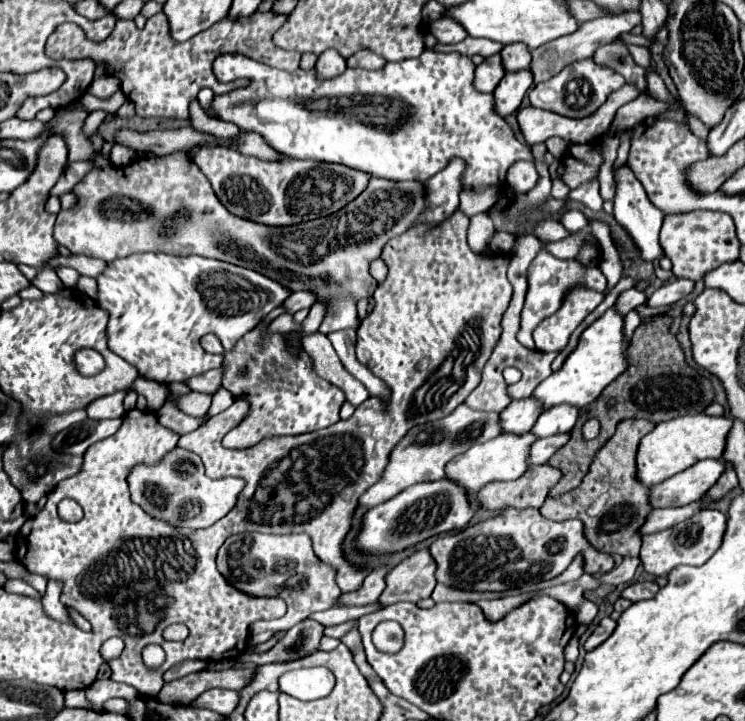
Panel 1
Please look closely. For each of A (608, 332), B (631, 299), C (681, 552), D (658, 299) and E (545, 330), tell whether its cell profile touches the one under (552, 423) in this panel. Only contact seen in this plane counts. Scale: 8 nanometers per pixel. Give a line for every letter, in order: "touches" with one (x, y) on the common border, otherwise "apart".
A: touches (563, 403)
B: apart
C: apart
D: apart
E: apart

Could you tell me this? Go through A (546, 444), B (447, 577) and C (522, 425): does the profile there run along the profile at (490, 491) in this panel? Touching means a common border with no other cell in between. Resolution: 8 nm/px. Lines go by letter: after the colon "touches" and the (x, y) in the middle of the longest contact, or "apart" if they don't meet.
A: touches (538, 464)
B: touches (519, 507)
C: apart

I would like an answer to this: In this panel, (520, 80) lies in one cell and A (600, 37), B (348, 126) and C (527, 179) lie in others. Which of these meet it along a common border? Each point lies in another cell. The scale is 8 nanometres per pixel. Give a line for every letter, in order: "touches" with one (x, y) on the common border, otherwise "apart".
A: touches (532, 75)
B: touches (495, 107)
C: apart

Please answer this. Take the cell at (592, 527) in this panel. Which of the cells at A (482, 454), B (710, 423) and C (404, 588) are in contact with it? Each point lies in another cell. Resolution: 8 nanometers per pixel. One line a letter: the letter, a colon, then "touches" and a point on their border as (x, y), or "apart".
A: apart
B: touches (636, 459)
C: apart

